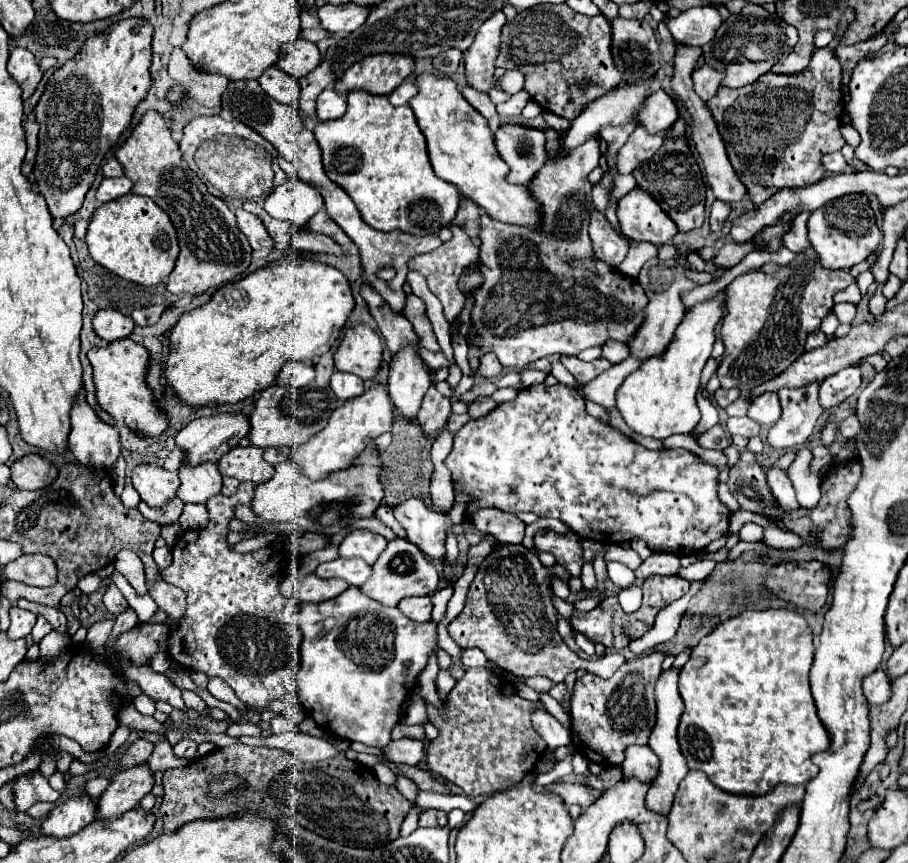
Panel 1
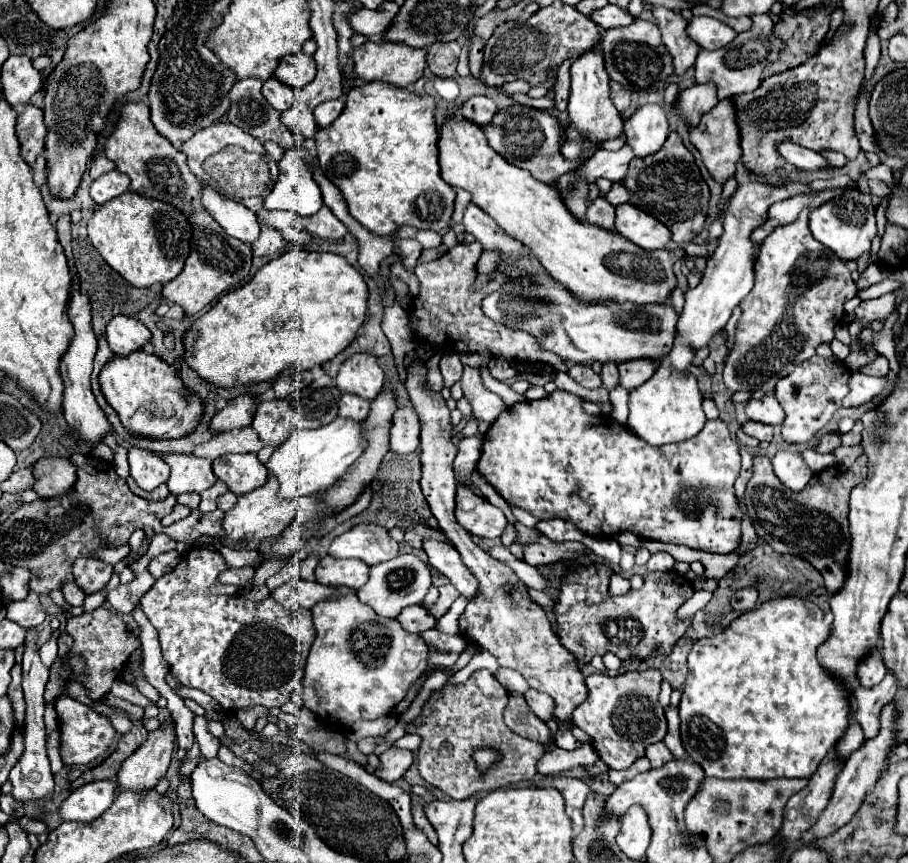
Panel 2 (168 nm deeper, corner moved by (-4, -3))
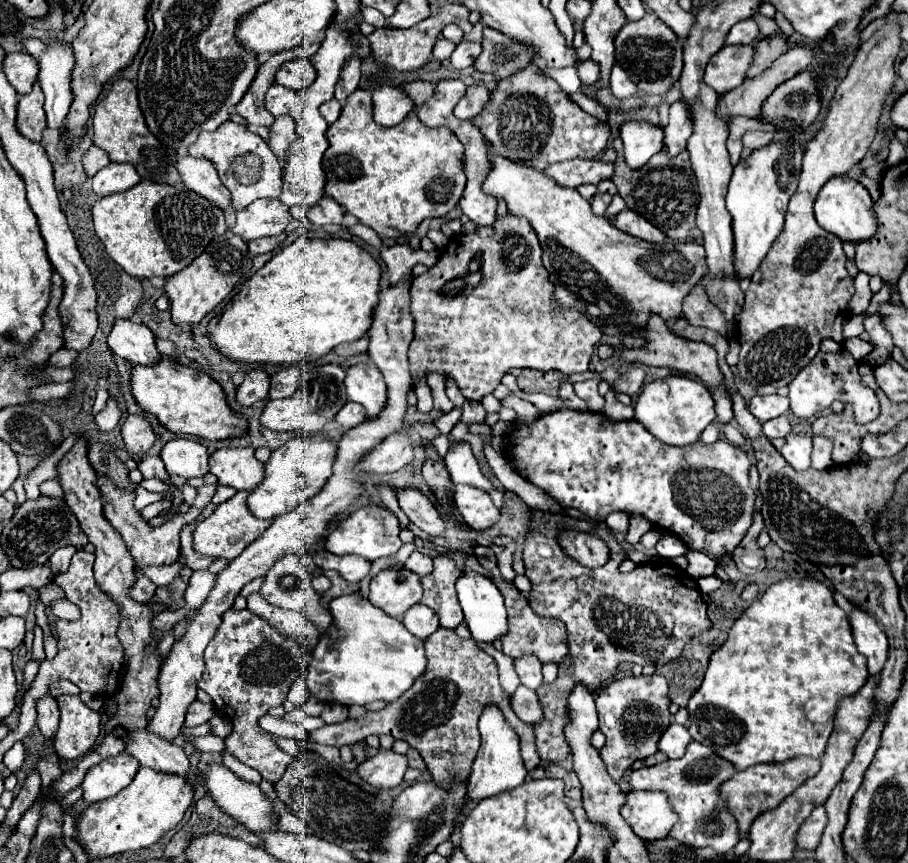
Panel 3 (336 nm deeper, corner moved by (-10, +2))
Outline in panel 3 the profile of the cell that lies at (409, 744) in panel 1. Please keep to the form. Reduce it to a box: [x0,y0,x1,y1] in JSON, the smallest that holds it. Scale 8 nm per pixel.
[358,750,408,788]

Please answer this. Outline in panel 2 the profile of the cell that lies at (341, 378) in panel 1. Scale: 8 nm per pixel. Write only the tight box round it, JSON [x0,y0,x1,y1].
[338,393,370,421]

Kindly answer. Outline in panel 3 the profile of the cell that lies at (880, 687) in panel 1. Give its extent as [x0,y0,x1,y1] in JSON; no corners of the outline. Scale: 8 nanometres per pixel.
[850,608,888,676]

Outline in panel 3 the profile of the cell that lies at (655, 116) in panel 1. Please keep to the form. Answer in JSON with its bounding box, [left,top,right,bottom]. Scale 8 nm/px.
[620,120,664,168]

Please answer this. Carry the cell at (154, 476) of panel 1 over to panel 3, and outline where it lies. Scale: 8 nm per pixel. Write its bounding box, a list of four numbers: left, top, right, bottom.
[122,416,156,464]

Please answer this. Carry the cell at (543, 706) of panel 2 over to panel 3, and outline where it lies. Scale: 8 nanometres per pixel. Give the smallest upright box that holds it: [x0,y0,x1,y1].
[516,656,542,690]

